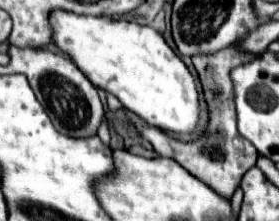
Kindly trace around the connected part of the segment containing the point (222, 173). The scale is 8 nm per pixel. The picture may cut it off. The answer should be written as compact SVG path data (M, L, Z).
M237 43L227 47L227 49L221 49L219 53L213 53L213 55L193 57L193 65L195 65L195 69L199 73L199 79L201 79L201 85L203 85L203 93L205 93L205 101L209 105L209 115L211 115L207 133L199 141L181 143L181 141L173 139L171 135L167 135L165 131L147 125L137 115L133 115L131 111L125 109L125 115L127 115L129 123L133 123L137 127L139 135L143 139L147 139L161 157L175 159L181 167L185 167L189 173L193 173L197 179L207 183L213 191L217 191L223 197L231 197L233 195L233 191L237 189L241 177L255 165L255 161L259 157L257 149L237 131L237 117L235 117L235 105L233 105L233 89L231 89L231 79L229 79L229 71L235 65L241 65L243 61L249 61L249 59L253 59L253 55L239 53Z

